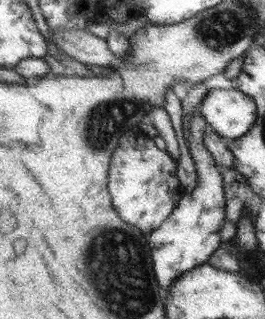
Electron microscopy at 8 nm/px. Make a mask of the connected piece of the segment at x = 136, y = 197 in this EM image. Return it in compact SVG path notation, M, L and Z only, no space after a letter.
M136 130L123 132L118 148L111 160L109 168L109 188L114 197L115 209L128 224L133 224L144 233L151 233L160 228L170 218L184 196L188 196L187 188L181 183L177 175L178 161L166 149L161 149L153 138L148 138L144 133Z

